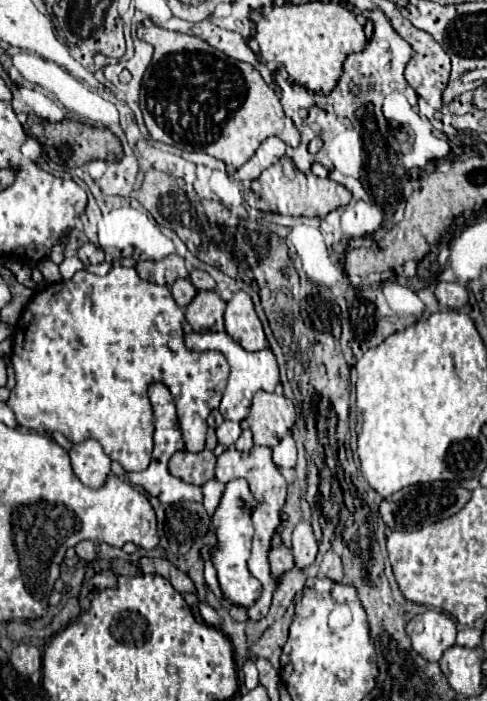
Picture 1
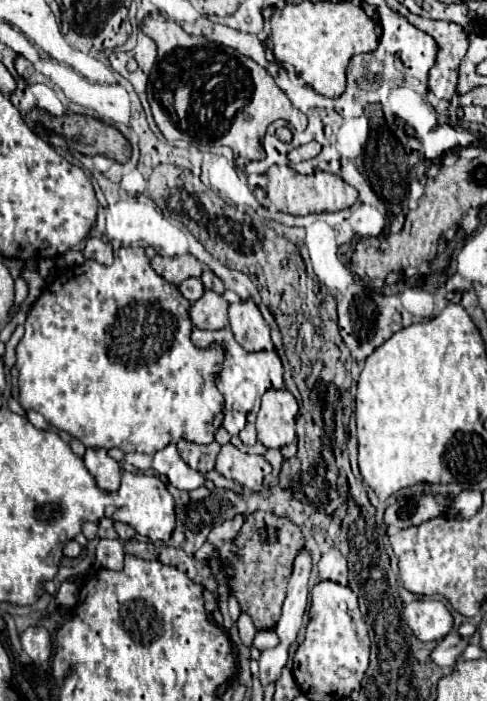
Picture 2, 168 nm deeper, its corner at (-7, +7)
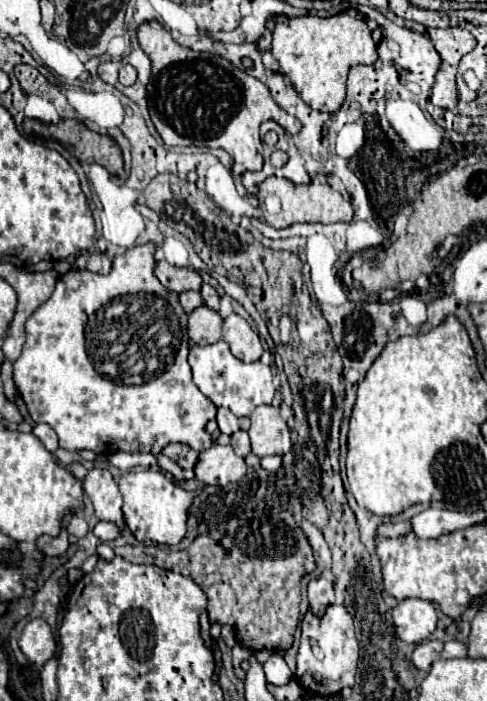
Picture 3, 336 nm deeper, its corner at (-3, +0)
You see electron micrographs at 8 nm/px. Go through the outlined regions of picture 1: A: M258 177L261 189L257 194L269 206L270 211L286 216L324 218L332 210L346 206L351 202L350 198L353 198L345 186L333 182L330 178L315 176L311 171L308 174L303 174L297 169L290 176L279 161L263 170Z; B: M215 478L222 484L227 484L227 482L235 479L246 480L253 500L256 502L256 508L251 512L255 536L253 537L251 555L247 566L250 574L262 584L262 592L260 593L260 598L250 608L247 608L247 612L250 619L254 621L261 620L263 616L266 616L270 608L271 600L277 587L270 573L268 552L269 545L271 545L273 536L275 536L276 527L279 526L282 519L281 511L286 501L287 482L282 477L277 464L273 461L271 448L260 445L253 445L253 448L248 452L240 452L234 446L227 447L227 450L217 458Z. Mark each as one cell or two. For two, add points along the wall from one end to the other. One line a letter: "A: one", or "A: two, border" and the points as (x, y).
A: one
B: one

